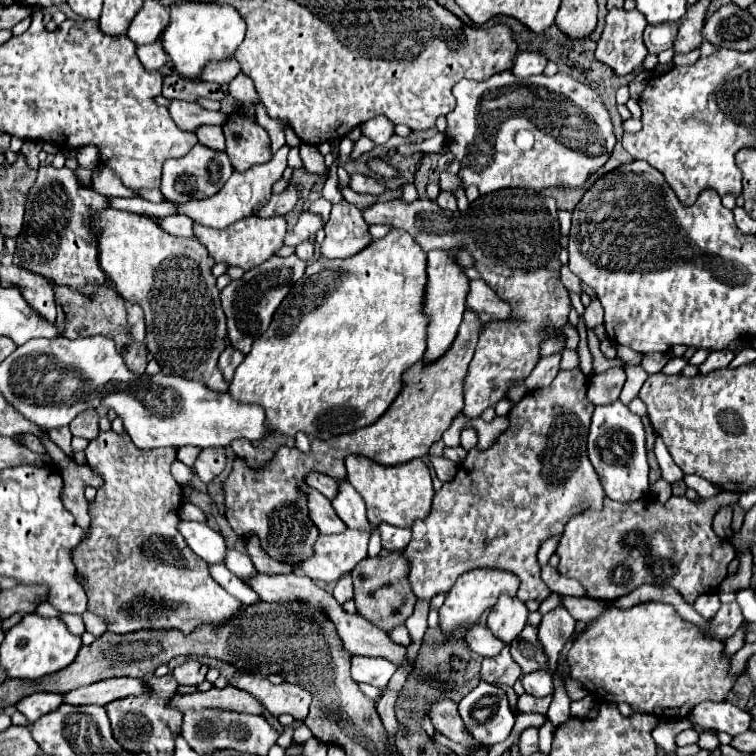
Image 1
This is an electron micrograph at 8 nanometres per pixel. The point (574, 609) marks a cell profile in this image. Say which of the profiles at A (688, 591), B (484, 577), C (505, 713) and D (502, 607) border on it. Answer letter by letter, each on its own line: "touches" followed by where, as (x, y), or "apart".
A: touches (596, 598)
B: apart
C: apart
D: apart

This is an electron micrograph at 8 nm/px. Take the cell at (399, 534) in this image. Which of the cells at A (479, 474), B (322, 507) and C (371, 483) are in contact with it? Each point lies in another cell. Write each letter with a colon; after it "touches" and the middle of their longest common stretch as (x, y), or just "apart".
A: touches (410, 539)
B: apart
C: touches (393, 525)

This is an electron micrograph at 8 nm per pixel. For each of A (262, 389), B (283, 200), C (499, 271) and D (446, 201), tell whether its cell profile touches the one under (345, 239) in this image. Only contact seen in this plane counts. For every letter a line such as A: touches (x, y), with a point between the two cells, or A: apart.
A: touches (349, 255)
B: apart
C: touches (364, 218)
D: apart

